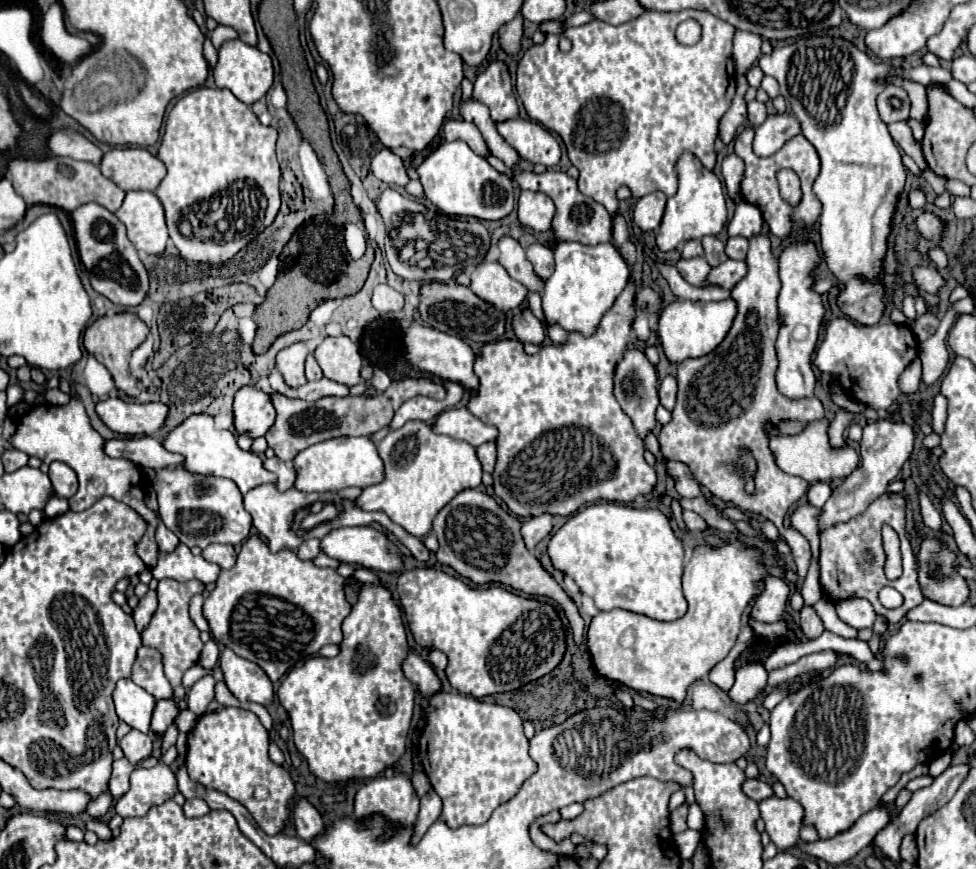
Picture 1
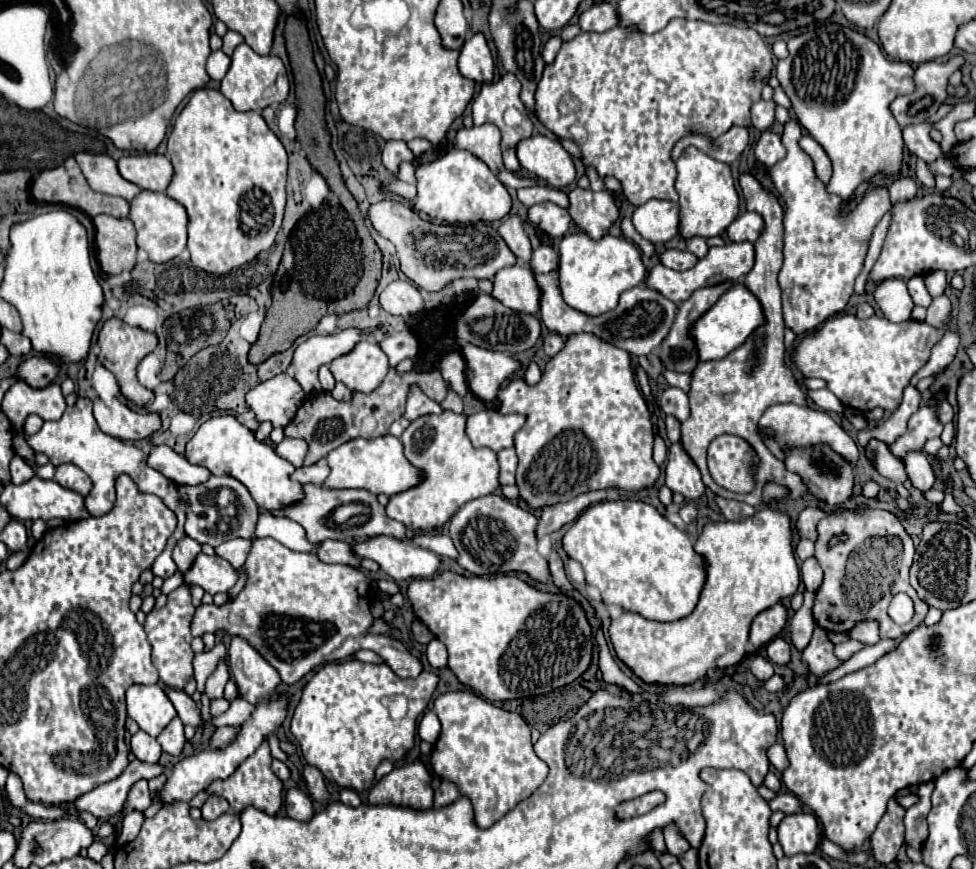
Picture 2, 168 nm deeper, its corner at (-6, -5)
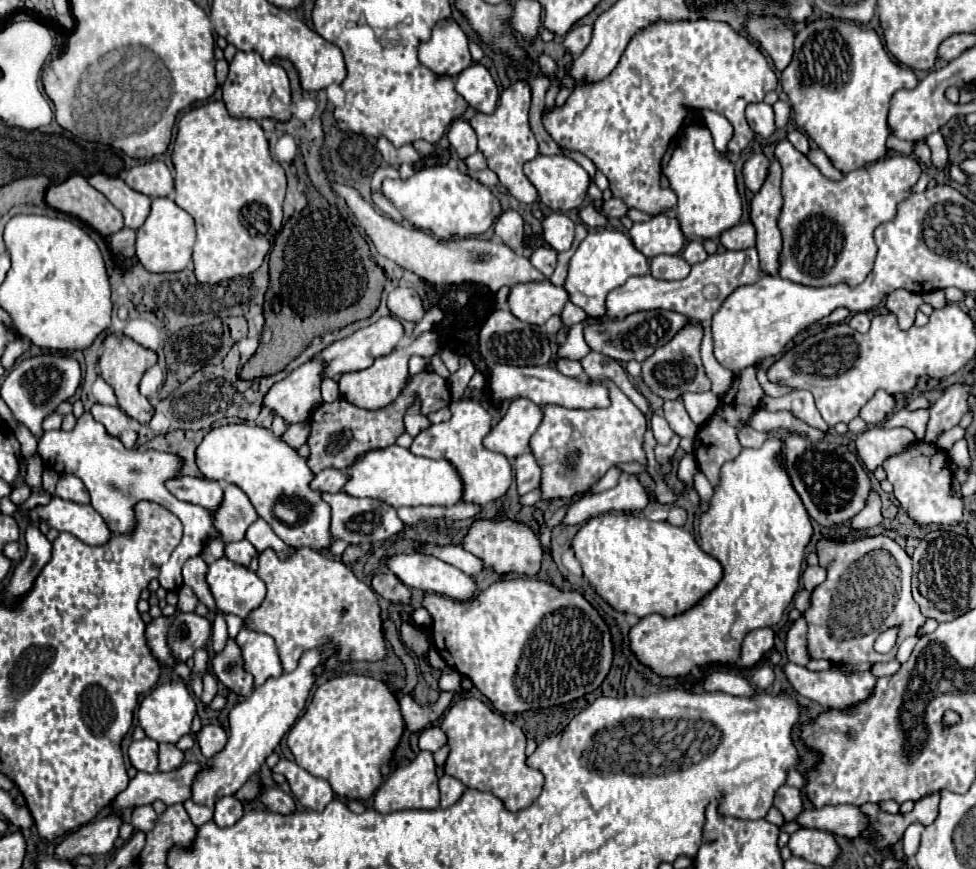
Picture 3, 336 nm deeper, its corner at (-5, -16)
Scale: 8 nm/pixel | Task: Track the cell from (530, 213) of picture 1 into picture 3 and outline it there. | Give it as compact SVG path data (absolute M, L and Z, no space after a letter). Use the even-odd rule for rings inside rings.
M551 212L549 216L543 218L543 238L557 252L571 248L573 232L575 232L575 222L563 212Z

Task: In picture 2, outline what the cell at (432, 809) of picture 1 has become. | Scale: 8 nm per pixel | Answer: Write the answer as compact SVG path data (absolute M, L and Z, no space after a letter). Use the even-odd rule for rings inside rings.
M442 781L434 795L434 807L446 807L446 805L454 803L458 797L460 797L458 787L452 781Z

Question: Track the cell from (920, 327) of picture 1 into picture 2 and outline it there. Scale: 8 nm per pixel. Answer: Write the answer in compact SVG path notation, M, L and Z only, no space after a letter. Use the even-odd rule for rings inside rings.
M942 293L938 297L932 299L930 307L928 307L928 315L926 315L926 323L934 325L934 327L940 327L950 315L950 299Z

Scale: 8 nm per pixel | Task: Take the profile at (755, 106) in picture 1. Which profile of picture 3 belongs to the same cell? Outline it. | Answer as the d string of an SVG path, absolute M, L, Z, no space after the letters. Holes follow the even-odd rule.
M765 102L749 104L745 116L747 116L747 122L755 134L759 134L761 138L773 136L775 120L773 120L773 108L769 104L765 104Z

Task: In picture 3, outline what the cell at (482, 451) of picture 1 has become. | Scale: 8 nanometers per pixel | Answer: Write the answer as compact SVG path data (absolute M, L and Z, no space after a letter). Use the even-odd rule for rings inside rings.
M525 452L513 460L513 478L517 484L517 494L523 496L539 486L541 470L531 452Z

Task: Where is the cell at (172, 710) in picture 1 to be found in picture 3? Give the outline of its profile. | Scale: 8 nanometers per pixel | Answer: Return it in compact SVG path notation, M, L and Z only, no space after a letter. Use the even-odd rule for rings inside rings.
M159 744L159 770L169 772L183 764L183 752L175 744Z

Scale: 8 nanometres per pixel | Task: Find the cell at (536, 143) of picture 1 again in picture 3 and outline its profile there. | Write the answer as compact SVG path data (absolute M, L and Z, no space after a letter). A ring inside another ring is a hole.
M535 156L531 162L527 162L523 166L525 176L531 180L531 184L537 188L539 192L539 200L549 206L553 212L569 212L581 206L585 194L587 194L587 186L589 186L589 174L571 158L567 156Z

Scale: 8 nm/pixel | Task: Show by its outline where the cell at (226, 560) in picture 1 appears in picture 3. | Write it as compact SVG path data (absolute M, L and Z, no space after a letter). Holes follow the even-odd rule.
M249 540L231 542L225 546L225 558L239 564L239 566L249 566L249 562L253 560L255 554L257 554L257 550L253 548L253 544Z

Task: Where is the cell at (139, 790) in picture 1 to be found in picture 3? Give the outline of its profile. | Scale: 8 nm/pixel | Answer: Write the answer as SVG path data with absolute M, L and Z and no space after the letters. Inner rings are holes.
M325 644L325 652L319 654L315 650L309 650L303 654L297 670L291 674L281 674L279 678L267 680L263 686L255 688L251 696L247 696L241 704L237 704L229 712L229 740L217 756L213 756L193 778L191 784L191 800L195 804L203 804L213 808L213 804L223 798L237 792L249 776L259 772L265 758L275 750L275 746L281 742L281 738L291 730L295 724L299 712L305 708L309 690L315 682L313 668L325 658L333 654L333 644Z

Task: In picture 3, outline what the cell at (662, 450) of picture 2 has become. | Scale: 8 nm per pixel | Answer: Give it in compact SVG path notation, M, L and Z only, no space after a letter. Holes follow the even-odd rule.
M653 414L653 416L651 416L651 428L653 428L655 440L657 440L659 444L667 444L667 442L673 438L673 430L671 430L669 424L663 420L663 416Z

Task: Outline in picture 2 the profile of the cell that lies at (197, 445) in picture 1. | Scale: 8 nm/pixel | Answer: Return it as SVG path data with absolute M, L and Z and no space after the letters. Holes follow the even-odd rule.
M220 415L204 421L186 445L186 459L206 467L212 475L232 475L248 487L258 507L266 511L284 509L286 505L294 505L294 501L302 501L302 485L290 479L296 467L282 459L270 441L258 441L254 431L242 425L234 415Z

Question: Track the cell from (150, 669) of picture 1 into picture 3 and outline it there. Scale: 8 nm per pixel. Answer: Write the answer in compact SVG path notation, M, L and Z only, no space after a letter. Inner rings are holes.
M205 724L201 726L201 730L195 734L195 740L199 742L201 746L201 752L205 758L211 758L213 754L217 754L225 742L227 742L227 734L221 726L217 724Z

